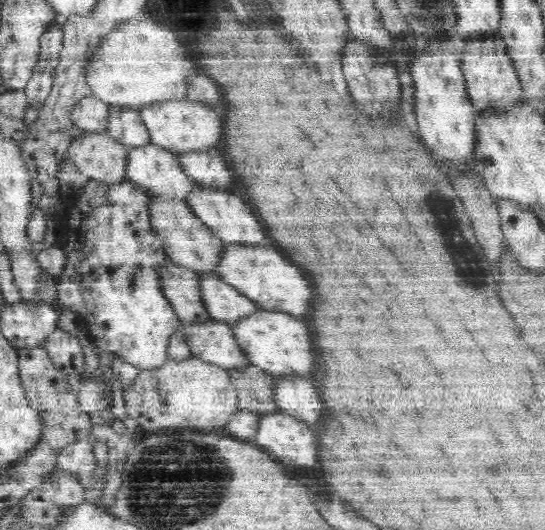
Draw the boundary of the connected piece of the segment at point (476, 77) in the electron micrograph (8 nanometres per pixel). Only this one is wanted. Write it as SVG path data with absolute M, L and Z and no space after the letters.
M496 36L466 42L465 55L460 66L477 116L489 117L496 113L505 113L524 103L521 80L501 37Z

